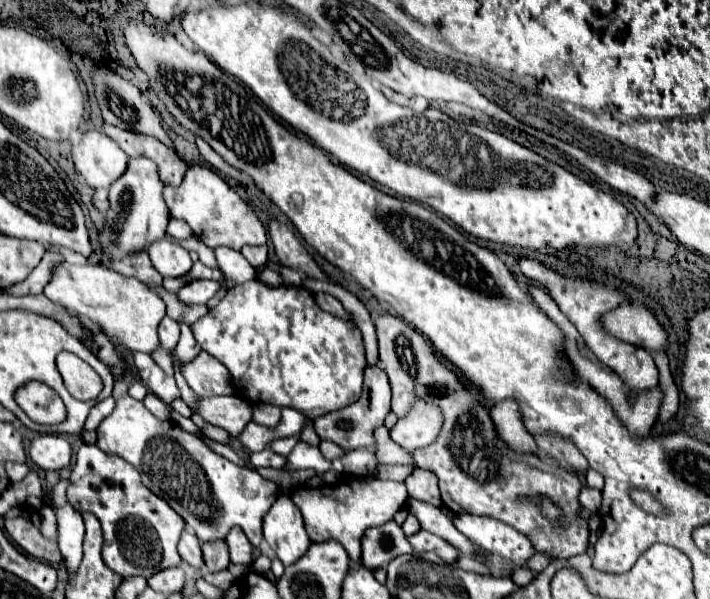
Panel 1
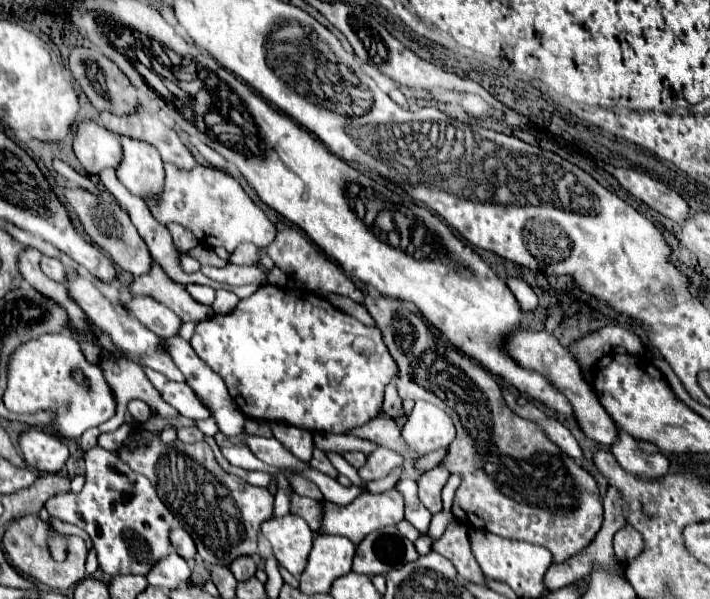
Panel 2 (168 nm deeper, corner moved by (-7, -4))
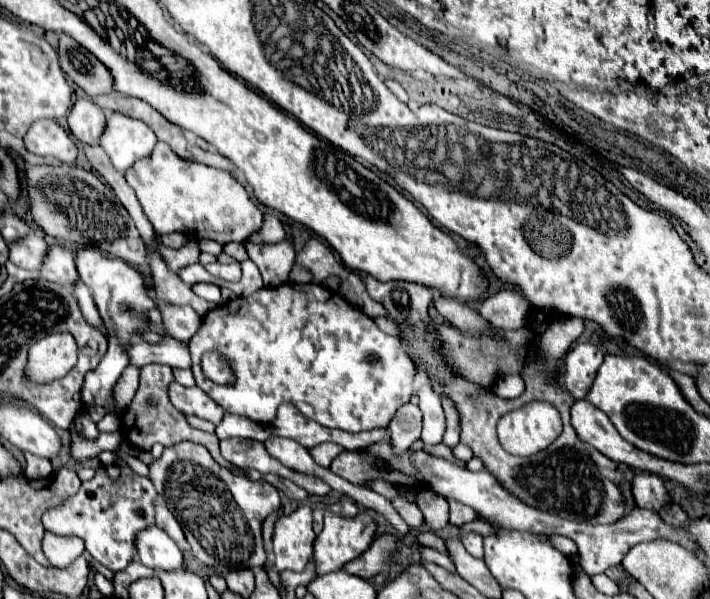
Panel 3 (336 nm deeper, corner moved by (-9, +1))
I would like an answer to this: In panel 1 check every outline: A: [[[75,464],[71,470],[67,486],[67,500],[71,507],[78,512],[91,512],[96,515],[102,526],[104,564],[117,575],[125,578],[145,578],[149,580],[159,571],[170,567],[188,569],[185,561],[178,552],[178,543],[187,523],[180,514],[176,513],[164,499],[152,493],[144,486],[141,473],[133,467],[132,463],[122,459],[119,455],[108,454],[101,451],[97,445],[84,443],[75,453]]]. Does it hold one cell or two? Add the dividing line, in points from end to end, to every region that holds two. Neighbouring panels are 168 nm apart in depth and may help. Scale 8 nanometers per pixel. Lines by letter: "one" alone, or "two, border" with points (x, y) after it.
A: one

